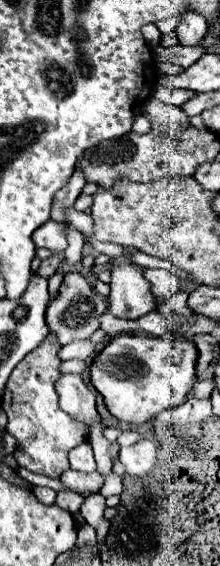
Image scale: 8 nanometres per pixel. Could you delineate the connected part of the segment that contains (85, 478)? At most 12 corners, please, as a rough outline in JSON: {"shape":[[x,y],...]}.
{"shape":[[67,470],[61,482],[79,494],[99,492],[105,476]]}

